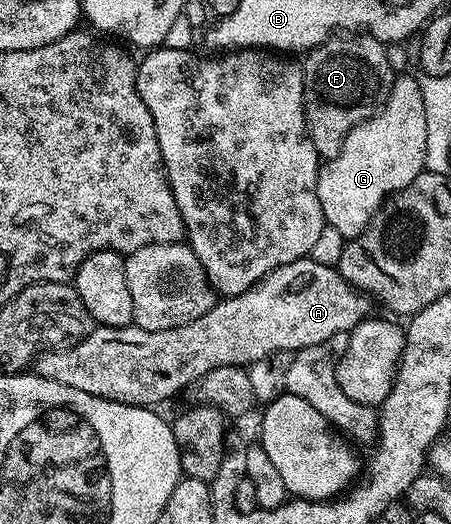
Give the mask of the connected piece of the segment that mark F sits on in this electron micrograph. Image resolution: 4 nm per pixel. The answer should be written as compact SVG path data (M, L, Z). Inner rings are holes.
M366 33L332 37L306 52L304 59L301 66L307 134L324 160L333 159L343 148L347 134L383 108L397 75L386 60L384 44Z

